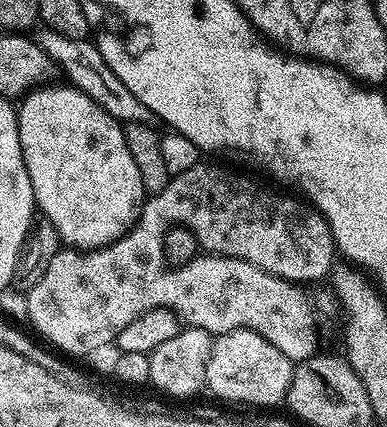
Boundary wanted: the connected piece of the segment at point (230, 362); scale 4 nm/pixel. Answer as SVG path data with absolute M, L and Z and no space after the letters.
M233 330L213 339L210 360L206 365L205 389L211 390L218 398L227 398L230 402L270 406L273 402L281 403L285 399L292 375L294 366L290 359L271 342L264 340L264 336L251 330Z

